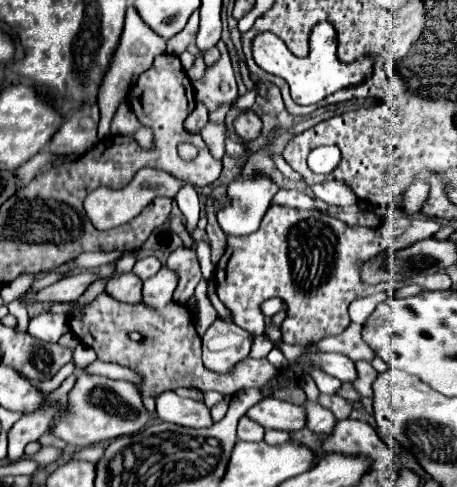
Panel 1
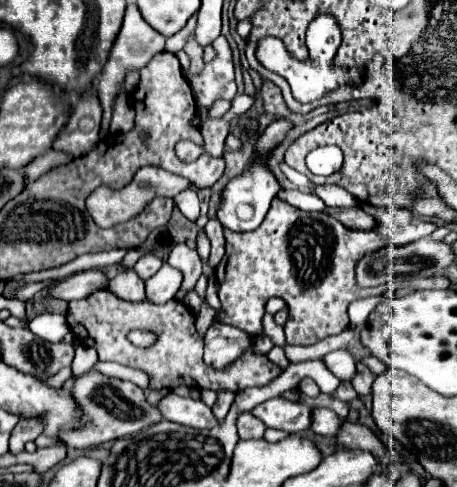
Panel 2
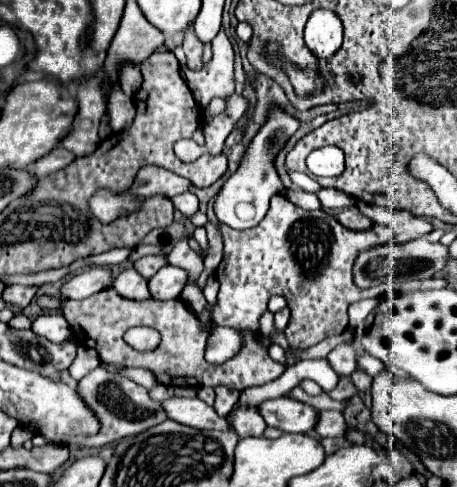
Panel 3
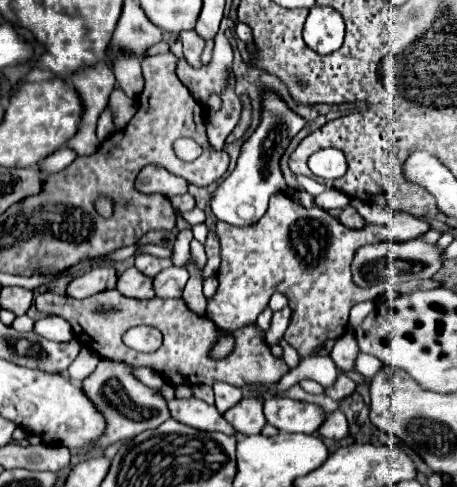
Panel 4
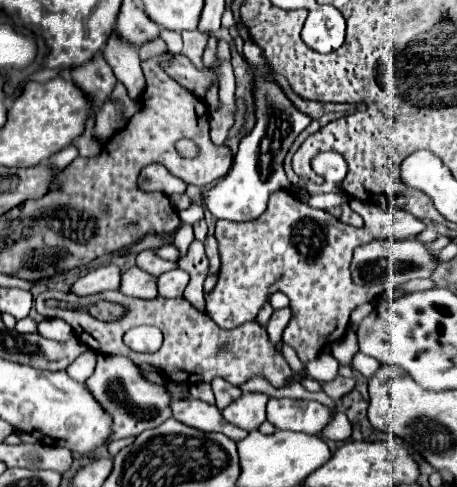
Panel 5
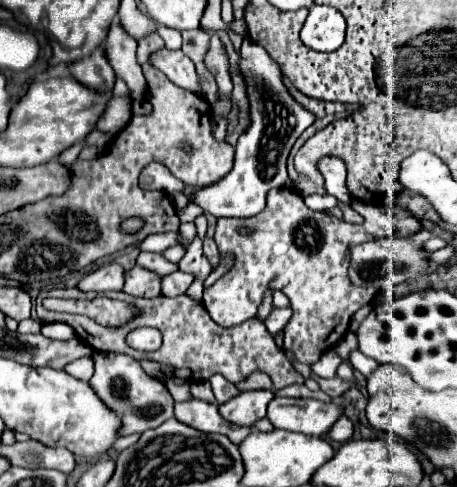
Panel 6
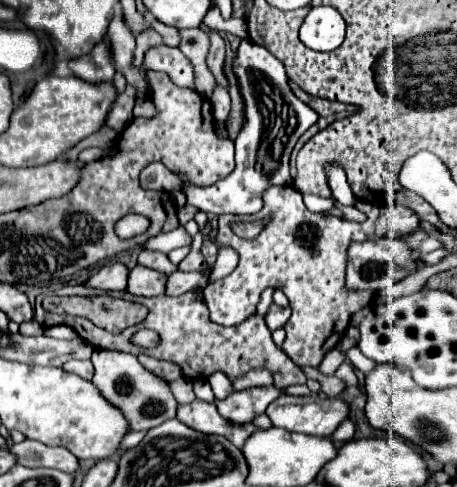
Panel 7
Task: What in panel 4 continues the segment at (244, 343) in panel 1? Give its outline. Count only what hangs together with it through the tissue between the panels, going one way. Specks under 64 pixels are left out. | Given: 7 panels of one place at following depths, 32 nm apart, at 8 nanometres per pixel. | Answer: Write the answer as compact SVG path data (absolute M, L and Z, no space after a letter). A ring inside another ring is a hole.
M226 332L226 336L218 342L218 346L212 350L212 356L214 358L220 358L220 356L226 356L228 352L230 352L230 346L234 344L234 340L232 340L232 336L228 336L228 332Z

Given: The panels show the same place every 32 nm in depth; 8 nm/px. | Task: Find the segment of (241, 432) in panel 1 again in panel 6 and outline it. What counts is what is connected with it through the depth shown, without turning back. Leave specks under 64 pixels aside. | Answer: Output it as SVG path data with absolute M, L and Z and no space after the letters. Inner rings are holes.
M248 390L220 404L218 410L222 418L236 426L252 426L256 420L266 416L266 406L274 396L274 390Z

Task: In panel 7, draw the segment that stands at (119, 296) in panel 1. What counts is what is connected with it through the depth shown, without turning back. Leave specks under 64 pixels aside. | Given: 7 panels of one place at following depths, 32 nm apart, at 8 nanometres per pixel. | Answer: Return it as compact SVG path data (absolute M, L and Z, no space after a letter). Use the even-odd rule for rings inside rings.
M138 264L130 272L128 292L136 296L160 296L166 292L166 280L168 280L168 274L152 268L144 268Z

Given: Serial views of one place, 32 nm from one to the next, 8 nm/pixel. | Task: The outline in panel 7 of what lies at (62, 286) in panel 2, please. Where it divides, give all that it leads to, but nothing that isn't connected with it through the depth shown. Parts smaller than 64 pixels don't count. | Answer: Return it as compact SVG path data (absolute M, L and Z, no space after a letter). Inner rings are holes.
M110 262L106 266L102 266L96 274L92 274L88 278L88 286L94 286L94 288L100 288L104 292L124 292L126 286L128 286L128 266L122 264L122 262Z

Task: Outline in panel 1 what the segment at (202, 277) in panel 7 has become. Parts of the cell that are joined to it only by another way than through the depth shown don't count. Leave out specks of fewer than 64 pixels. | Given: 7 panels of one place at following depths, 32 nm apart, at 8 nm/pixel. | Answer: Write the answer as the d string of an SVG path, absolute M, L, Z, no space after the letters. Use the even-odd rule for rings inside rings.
M162 266L158 274L144 282L144 304L152 308L162 308L172 300L172 294L178 286L178 274L168 266Z

